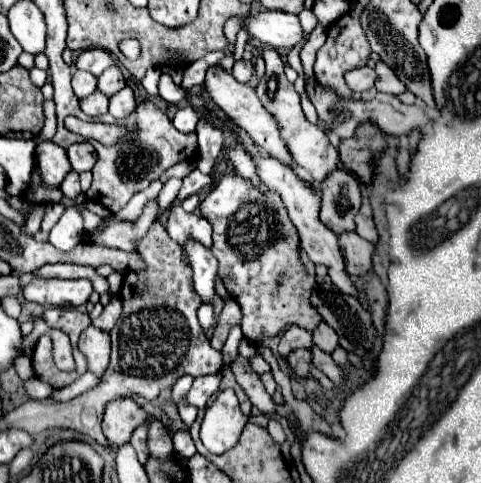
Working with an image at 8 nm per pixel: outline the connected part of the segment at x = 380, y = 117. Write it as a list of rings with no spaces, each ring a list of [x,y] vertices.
[[[315,77],[307,79],[305,91],[307,91],[311,103],[317,109],[319,127],[323,131],[335,133],[339,139],[353,137],[353,133],[357,131],[357,125],[363,125],[363,123],[369,123],[369,121],[373,121],[373,125],[377,125],[383,133],[389,133],[389,135],[407,135],[411,129],[423,127],[423,111],[415,105],[403,105],[395,95],[377,93],[377,97],[371,99],[371,101],[341,99],[341,97],[337,97],[337,93],[333,93],[333,89],[321,89],[321,85],[317,85]]]

